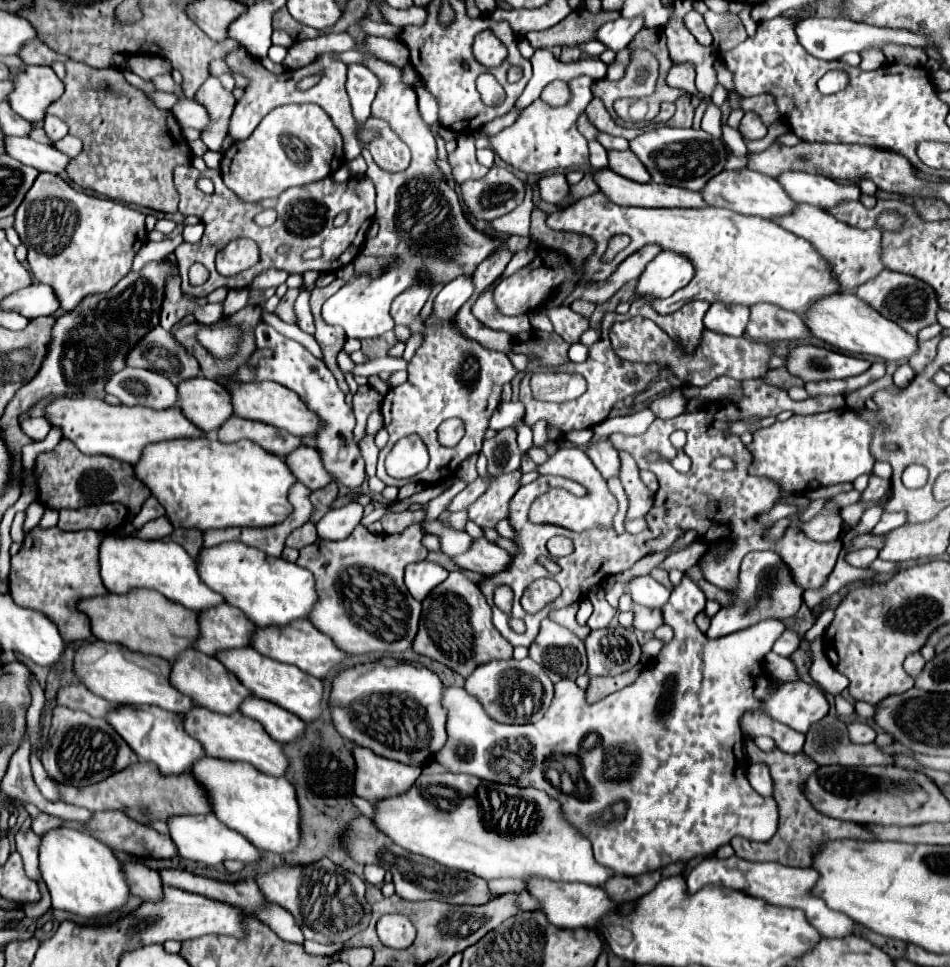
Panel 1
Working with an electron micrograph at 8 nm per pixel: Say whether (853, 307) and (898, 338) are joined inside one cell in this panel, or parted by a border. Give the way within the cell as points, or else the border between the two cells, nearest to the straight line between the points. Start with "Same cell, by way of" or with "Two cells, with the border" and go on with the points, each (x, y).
Same cell, by way of (871, 328)

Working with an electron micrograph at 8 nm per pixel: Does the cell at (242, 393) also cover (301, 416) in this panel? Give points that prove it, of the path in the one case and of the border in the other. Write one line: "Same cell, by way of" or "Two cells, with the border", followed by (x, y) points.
Same cell, by way of (272, 402)

